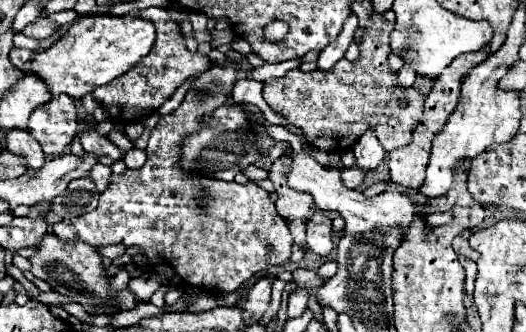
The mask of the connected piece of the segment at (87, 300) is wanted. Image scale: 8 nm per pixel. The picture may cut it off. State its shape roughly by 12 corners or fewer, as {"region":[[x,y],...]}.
{"region":[[45,235],[31,273],[73,297],[89,313],[133,309],[139,301],[109,295],[95,247]]}

